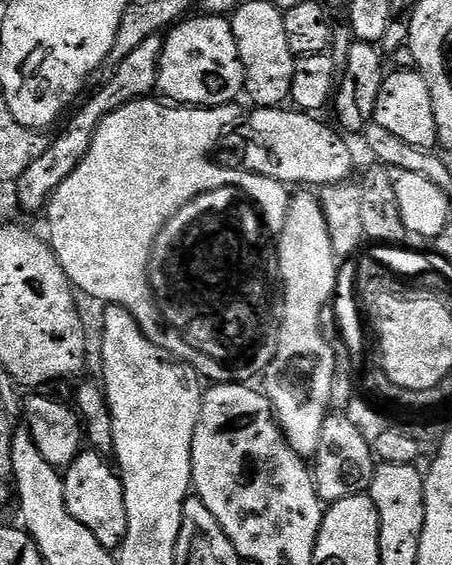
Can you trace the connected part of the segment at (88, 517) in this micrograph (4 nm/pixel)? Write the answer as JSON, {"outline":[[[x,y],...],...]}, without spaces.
{"outline":[[[81,452],[70,466],[66,467],[63,474],[63,487],[65,488],[65,504],[73,516],[73,520],[81,520],[93,536],[108,548],[122,547],[123,538],[127,535],[127,513],[125,512],[125,492],[123,491],[123,479],[119,477],[116,467],[104,455],[98,452]]]}

